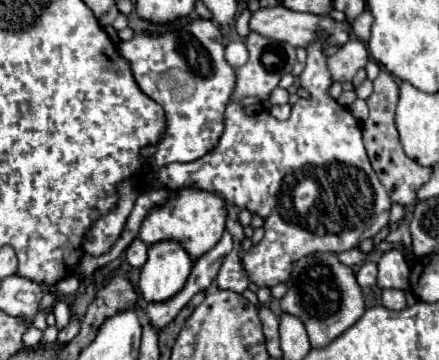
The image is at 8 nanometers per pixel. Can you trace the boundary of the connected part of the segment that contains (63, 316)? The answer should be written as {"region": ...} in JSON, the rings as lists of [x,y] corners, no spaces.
{"region":[[[57,300],[55,308],[53,308],[53,314],[57,318],[57,328],[61,330],[67,322],[69,322],[69,316],[71,316],[71,310],[69,310],[69,304],[63,302],[63,300]]]}

